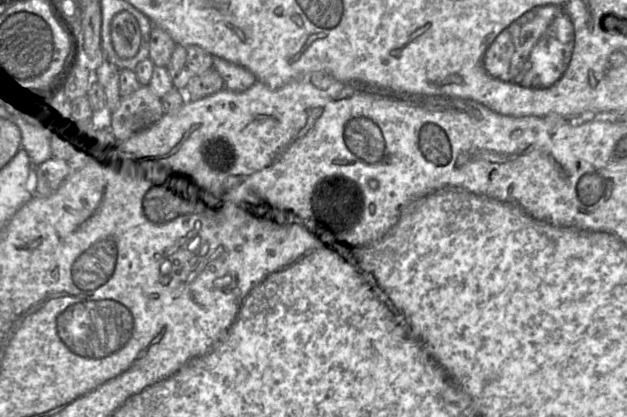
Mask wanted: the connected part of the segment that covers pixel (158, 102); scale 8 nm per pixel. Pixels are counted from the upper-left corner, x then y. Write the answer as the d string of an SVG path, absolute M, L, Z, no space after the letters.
M149 85L121 97L117 109L111 113L110 125L119 139L146 129L164 115L162 100Z

